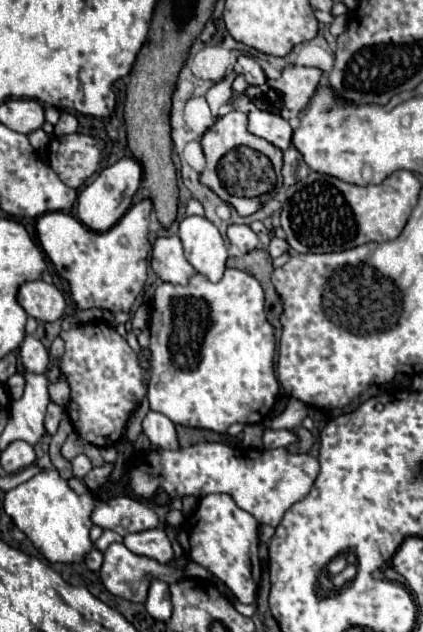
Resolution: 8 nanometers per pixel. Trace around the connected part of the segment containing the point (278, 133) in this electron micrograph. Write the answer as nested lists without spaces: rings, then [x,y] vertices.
[[[255,109],[249,113],[249,131],[257,137],[267,139],[269,143],[273,143],[279,149],[287,149],[291,143],[291,125],[287,119],[283,119],[281,115],[273,115],[261,109]]]

